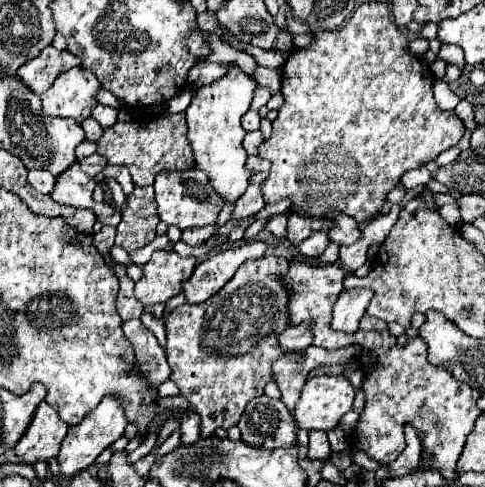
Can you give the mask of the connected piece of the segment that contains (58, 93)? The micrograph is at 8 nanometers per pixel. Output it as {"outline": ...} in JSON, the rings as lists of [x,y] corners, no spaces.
{"outline":[[[71,68],[57,76],[53,86],[41,94],[43,114],[73,118],[79,124],[91,116],[97,106],[97,92],[101,90],[99,80],[85,68]]]}

